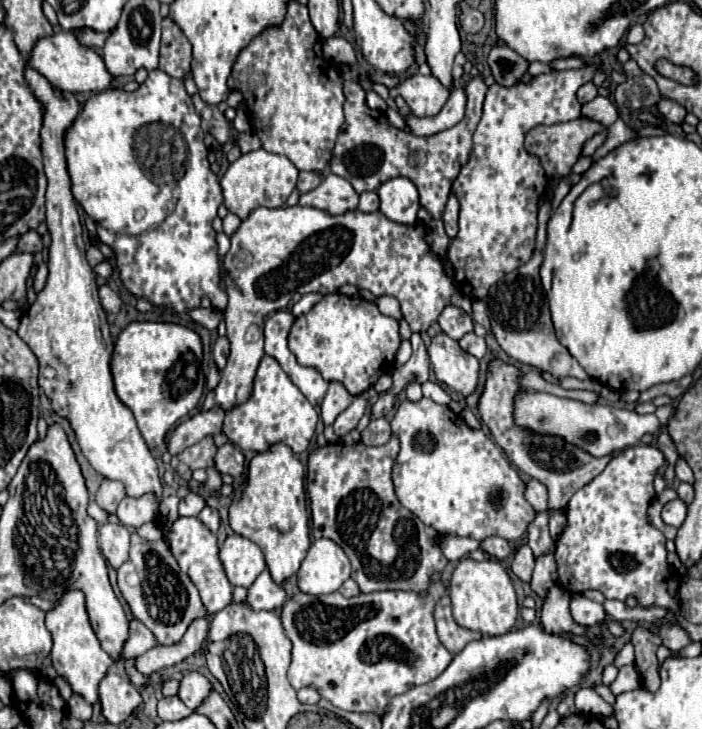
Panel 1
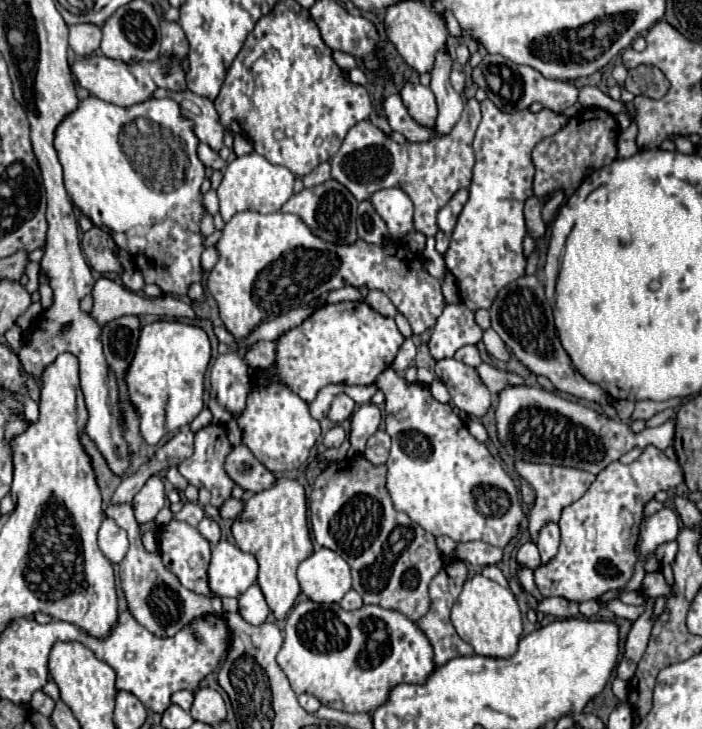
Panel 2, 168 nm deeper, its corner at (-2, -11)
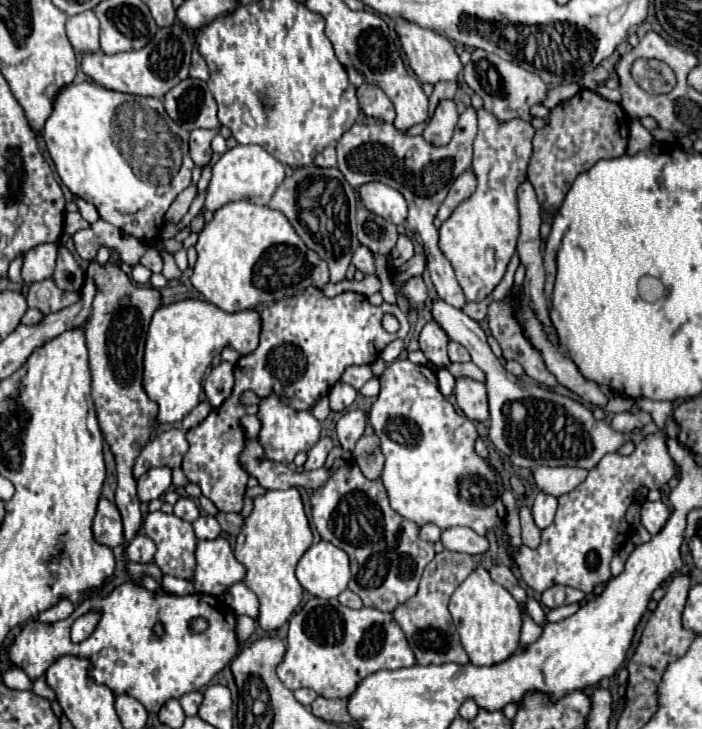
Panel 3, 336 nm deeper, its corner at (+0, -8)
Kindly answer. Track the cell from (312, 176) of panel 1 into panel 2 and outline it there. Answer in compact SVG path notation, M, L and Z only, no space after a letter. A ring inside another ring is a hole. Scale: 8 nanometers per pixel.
M327 161L321 163L317 169L313 169L309 175L303 177L303 185L305 185L305 189L309 189L309 187L317 187L317 185L329 181L329 179L331 179L331 173L329 173L329 171L331 171L329 163L327 163Z

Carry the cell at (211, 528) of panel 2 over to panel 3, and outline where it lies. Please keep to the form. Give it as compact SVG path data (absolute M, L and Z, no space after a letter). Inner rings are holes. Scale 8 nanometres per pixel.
M199 516L193 522L193 530L199 540L213 540L213 538L221 536L221 526L215 516Z

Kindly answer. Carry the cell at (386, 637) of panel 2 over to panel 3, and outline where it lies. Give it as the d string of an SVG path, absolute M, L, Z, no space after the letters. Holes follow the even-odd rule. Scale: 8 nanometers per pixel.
M311 598L289 620L287 652L277 666L277 676L289 690L311 688L325 698L347 700L355 686L377 670L399 670L415 664L403 630L391 614L375 608L351 610L337 598Z

